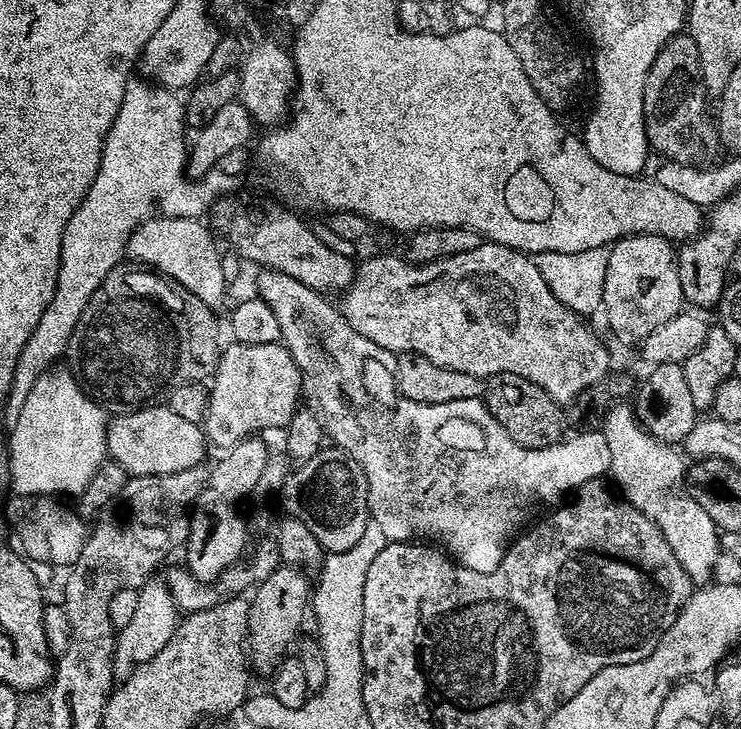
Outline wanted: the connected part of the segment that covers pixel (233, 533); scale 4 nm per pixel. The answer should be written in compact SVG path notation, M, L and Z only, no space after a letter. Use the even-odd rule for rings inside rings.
M249 438L238 442L233 448L227 449L227 451L221 455L224 457L222 457L216 465L211 465L208 474L208 484L190 509L188 518L188 542L186 545L188 561L186 561L186 567L196 579L205 582L219 581L220 575L245 555L244 543L248 540L248 534L250 535L250 525L245 514L243 516L243 514L240 513L240 503L242 503L248 495L253 495L253 493L256 492L262 470L270 463L267 446L264 445L262 441L256 439L260 438Z

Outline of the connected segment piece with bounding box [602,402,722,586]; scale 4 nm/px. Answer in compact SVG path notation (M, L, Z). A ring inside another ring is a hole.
M628 402L613 403L603 413L602 431L610 445L608 472L619 495L630 506L646 514L646 518L650 518L658 530L662 530L662 538L670 542L674 558L682 562L682 570L686 570L693 585L707 585L713 579L716 559L722 553L721 533L714 518L710 518L710 514L698 506L686 487L685 457L679 451L676 453L677 449L671 443L664 443L652 436L640 423L635 407Z

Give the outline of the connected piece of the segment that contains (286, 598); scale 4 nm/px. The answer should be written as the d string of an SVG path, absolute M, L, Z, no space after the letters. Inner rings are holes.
M279 566L255 585L256 593L250 596L248 605L248 651L255 671L257 668L260 672L271 673L285 659L284 651L288 647L289 651L301 635L304 612L306 616L310 608L310 580L308 584L304 576L307 575L295 566Z

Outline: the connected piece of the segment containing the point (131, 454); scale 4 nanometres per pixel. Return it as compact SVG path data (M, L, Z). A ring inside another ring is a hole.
M160 402L121 412L121 416L109 419L106 442L111 463L122 466L129 477L178 474L178 470L199 468L205 463L206 437L200 424L181 418Z

